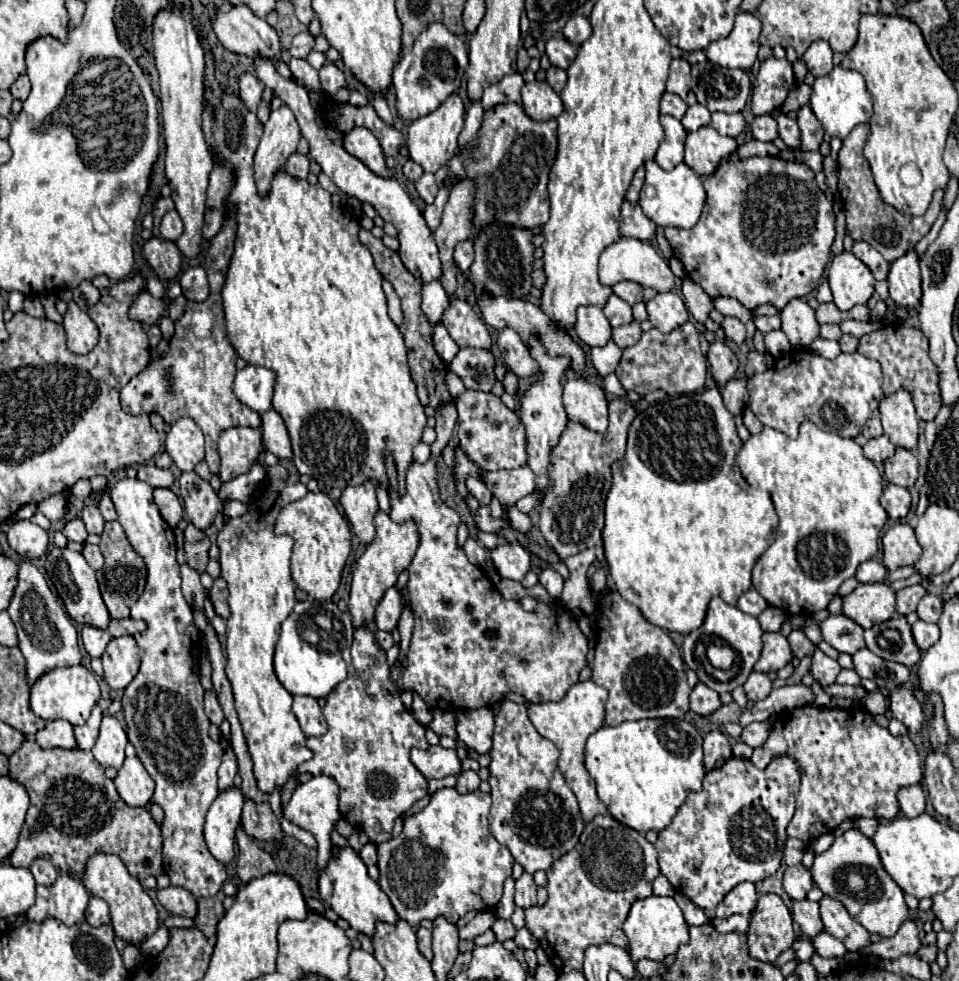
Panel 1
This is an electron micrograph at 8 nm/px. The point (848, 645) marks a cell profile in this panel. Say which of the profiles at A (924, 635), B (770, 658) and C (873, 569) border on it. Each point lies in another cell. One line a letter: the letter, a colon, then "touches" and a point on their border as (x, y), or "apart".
A: apart
B: apart
C: apart

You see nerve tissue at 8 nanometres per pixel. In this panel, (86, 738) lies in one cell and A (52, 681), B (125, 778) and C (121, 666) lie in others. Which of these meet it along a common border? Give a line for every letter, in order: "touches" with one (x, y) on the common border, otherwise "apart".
A: touches (88, 717)
B: apart
C: apart

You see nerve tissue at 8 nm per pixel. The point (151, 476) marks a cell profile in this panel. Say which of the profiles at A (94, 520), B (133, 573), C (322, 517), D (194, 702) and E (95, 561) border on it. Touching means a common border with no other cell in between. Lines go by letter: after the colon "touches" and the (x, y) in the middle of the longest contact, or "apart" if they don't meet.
A: apart
B: apart
C: apart
D: touches (146, 482)
E: apart

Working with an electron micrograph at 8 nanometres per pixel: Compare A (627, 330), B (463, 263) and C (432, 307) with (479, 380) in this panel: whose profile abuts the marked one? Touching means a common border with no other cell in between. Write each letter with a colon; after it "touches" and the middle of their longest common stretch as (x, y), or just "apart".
A: apart
B: apart
C: apart

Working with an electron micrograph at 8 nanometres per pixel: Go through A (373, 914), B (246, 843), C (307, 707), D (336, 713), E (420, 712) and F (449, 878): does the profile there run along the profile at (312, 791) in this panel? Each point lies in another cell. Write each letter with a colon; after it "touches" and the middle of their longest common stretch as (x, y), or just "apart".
A: touches (327, 862)
B: apart
C: apart
D: touches (337, 787)
E: apart
F: apart

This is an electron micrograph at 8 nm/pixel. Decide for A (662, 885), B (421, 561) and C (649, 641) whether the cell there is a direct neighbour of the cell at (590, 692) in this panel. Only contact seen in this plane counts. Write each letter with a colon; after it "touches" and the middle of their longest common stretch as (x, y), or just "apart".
A: apart
B: touches (553, 701)
C: touches (607, 698)

